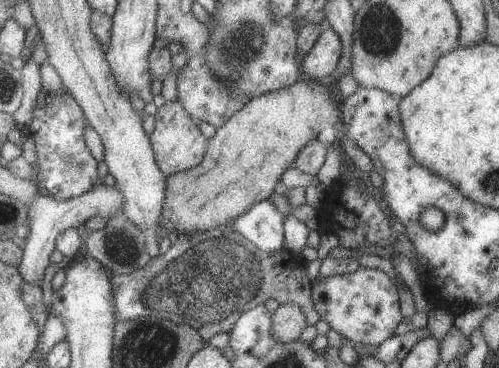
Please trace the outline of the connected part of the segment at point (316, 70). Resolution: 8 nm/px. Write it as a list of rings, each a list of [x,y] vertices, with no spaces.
[[[329,27],[321,33],[313,48],[301,58],[300,68],[311,80],[329,87],[342,50],[340,36]]]

